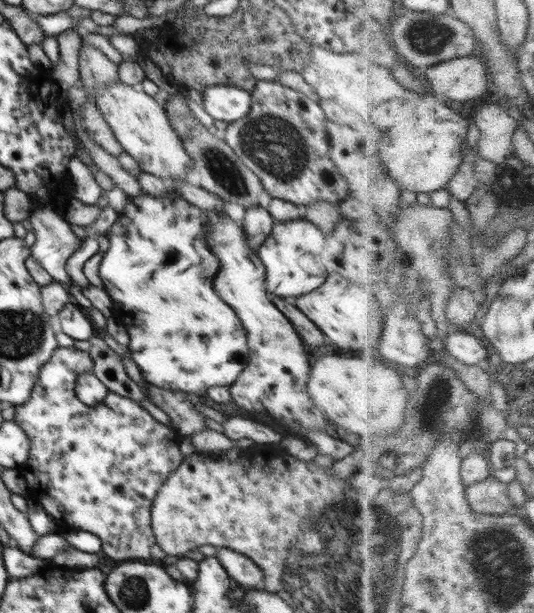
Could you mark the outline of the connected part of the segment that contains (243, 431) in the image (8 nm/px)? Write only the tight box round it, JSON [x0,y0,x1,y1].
[222,416,282,444]

